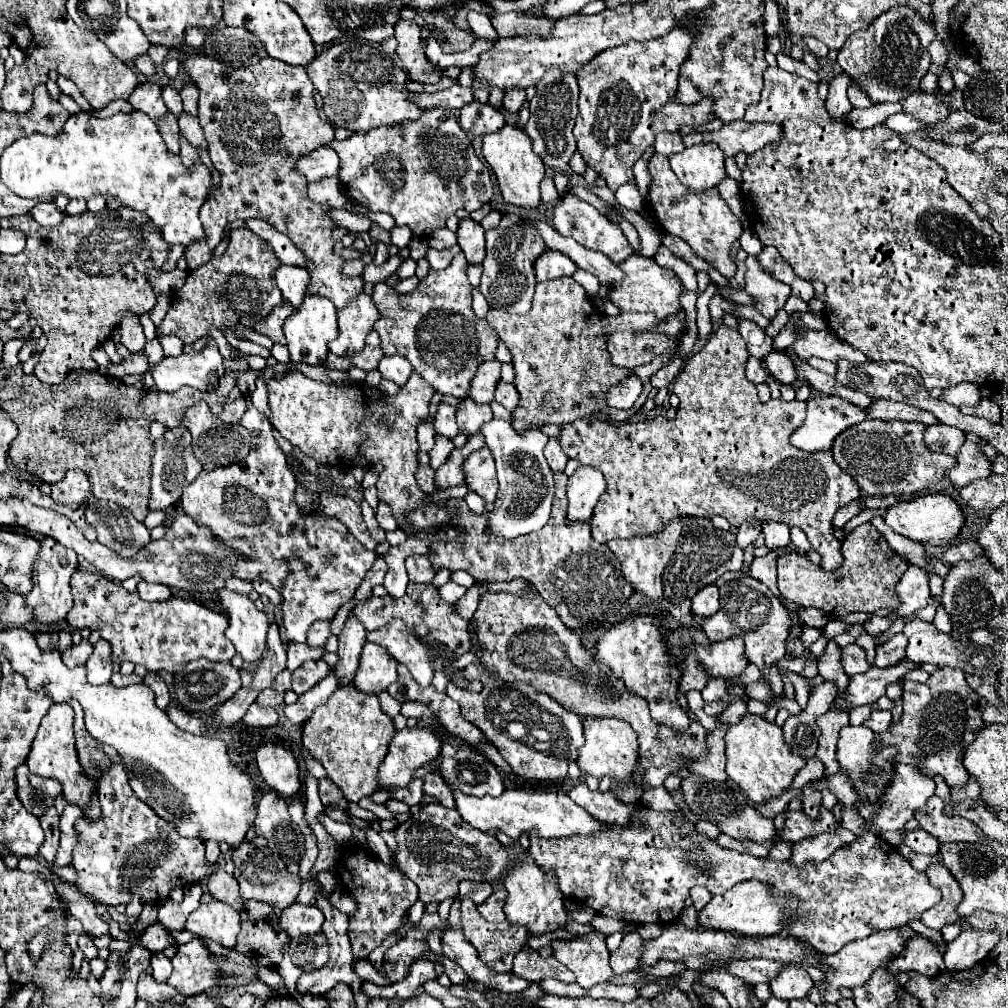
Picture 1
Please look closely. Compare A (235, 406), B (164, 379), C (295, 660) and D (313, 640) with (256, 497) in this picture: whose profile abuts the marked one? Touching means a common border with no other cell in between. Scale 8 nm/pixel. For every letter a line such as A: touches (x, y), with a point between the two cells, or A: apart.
A: touches (244, 412)
B: apart
C: touches (297, 642)
D: touches (312, 624)

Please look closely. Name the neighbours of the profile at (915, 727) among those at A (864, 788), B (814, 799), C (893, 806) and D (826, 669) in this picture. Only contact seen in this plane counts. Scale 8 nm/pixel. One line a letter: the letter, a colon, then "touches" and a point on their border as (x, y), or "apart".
A: touches (893, 747)
B: apart
C: touches (915, 767)
D: apart

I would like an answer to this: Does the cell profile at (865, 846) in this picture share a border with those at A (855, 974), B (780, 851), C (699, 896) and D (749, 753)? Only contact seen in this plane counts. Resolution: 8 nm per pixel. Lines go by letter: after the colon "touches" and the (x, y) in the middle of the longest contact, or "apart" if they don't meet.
A: touches (865, 937)
B: touches (776, 859)
C: touches (700, 886)
D: apart

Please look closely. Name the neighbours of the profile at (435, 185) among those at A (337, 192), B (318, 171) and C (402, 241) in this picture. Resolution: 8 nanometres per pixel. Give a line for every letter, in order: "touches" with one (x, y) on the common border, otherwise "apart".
A: touches (343, 187)
B: touches (338, 158)
C: touches (408, 226)

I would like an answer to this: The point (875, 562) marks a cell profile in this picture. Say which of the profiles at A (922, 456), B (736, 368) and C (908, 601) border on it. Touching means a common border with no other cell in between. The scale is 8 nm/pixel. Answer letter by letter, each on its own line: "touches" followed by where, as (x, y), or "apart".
A: apart
B: touches (839, 566)
C: touches (896, 584)

